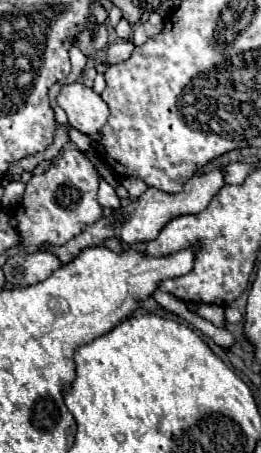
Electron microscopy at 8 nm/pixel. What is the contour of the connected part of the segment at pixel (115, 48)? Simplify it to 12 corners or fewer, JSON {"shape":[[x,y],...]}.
{"shape":[[131,42],[107,46],[107,64],[119,64],[131,56]]}

